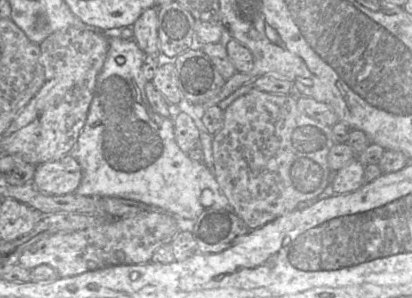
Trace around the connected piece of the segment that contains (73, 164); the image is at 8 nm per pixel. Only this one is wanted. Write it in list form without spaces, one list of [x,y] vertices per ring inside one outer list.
[[[71,154],[36,166],[33,185],[49,195],[72,194],[82,179],[82,170]]]

